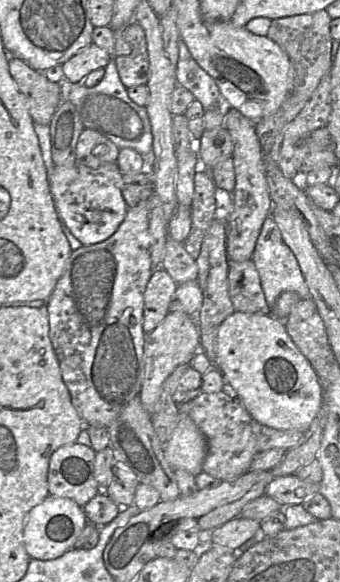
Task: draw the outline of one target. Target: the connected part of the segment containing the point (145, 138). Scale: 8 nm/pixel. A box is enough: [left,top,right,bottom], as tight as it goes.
[63,58,153,156]

